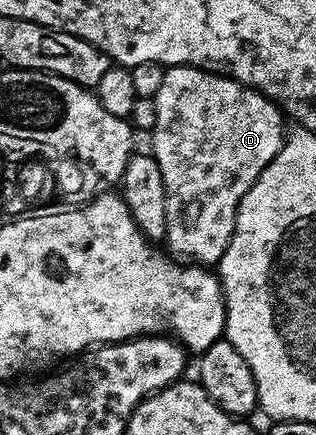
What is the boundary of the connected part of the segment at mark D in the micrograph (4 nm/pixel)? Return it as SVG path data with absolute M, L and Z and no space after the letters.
M172 66L163 72L159 91L153 96L156 124L152 131L152 153L164 176L165 245L171 255L190 264L213 267L224 256L232 240L240 200L268 168L286 140L288 126L282 123L283 111L278 103L265 98L253 86L243 86L221 72L201 70L195 66Z

